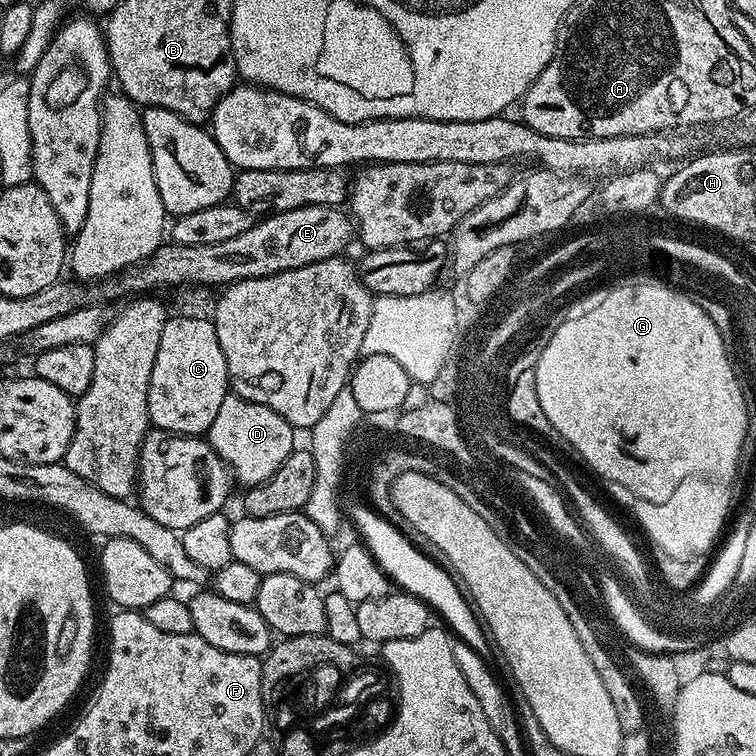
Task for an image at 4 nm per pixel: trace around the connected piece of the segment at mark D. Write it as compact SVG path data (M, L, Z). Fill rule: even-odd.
M229 394L218 409L214 422L210 422L206 439L210 447L220 455L222 462L237 485L251 486L266 482L282 462L294 450L292 444L297 433L290 422L282 418L282 414L274 414L270 406L262 406L258 402L250 402L235 394Z

